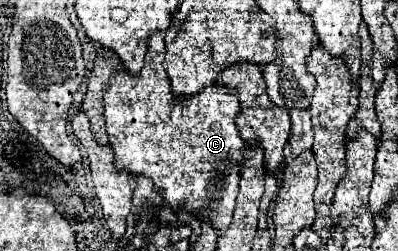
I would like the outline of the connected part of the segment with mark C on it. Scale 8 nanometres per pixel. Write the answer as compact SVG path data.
M153 31L149 37L145 65L137 75L131 75L117 63L113 77L105 85L105 121L109 143L115 151L117 169L127 169L131 175L145 175L153 179L155 187L163 193L165 205L179 209L185 207L189 213L197 213L201 219L211 221L219 235L223 235L233 219L237 185L239 185L239 161L243 159L243 139L239 137L235 117L239 115L239 99L235 91L227 85L215 83L215 87L205 87L199 95L177 97L171 95L171 85L165 73L165 43L163 33Z

